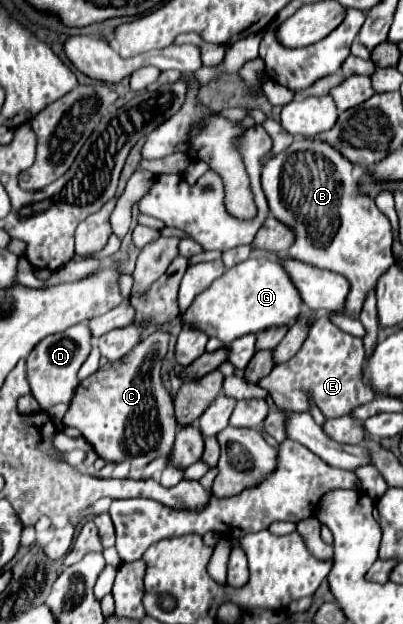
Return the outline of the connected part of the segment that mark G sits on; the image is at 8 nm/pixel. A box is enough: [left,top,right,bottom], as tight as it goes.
[182,257,302,343]

